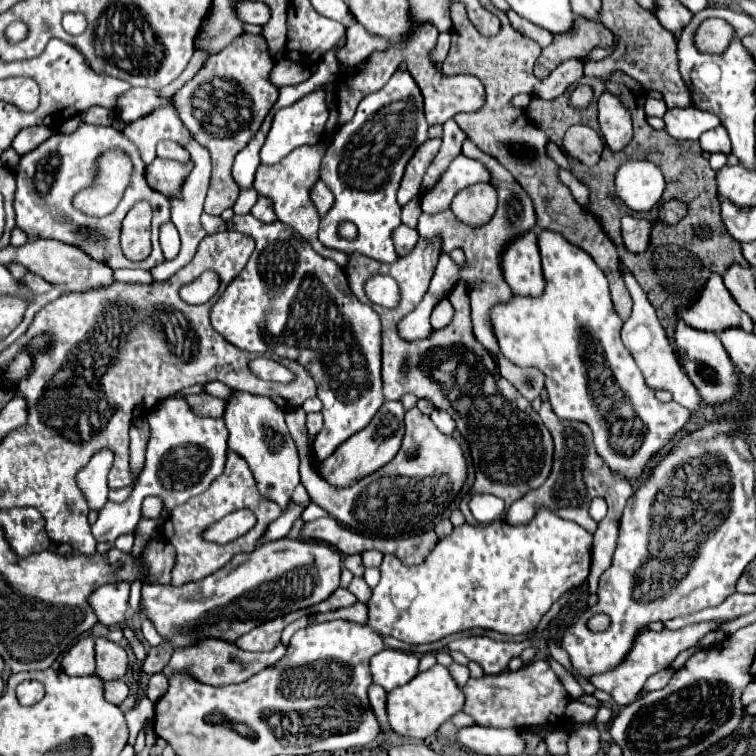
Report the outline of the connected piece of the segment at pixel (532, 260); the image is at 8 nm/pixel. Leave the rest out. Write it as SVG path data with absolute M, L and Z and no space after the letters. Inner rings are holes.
M534 230L512 238L500 258L504 280L514 294L540 296L544 292L544 276Z

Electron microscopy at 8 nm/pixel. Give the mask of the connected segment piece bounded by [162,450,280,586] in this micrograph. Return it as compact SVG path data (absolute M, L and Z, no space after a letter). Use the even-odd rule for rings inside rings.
M228 450L226 468L224 468L224 474L220 476L220 480L216 480L216 484L212 484L212 488L208 488L208 492L204 492L204 496L196 496L196 500L188 500L188 504L184 504L184 506L180 506L180 508L174 508L174 510L170 512L170 522L172 522L172 526L174 526L174 537L168 540L164 533L162 534L164 538L172 544L176 551L176 563L172 569L172 584L174 584L174 586L180 586L180 584L186 584L186 582L202 580L202 578L206 578L208 574L216 572L218 568L222 568L226 562L230 562L230 558L232 558L234 554L240 554L240 552L252 552L252 550L256 548L260 536L264 534L266 526L268 526L272 520L276 520L278 516L280 516L280 506L276 506L272 500L264 498L264 496L258 492L256 482L254 482L254 476L252 476L252 472L250 472L246 460L240 458L234 450ZM242 508L252 510L254 516L258 518L256 526L254 526L250 532L246 532L244 536L240 536L240 538L236 538L234 542L228 542L228 544L216 544L216 542L208 542L208 540L204 538L204 530L206 530L208 526L212 526L214 522L218 522L218 520L224 518L226 514L236 512L236 510L242 510Z

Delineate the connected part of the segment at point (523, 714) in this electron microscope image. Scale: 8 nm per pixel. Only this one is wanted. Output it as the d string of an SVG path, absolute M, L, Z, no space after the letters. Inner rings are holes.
M532 660L516 672L504 670L494 676L470 678L462 690L466 694L464 712L470 714L476 724L494 728L522 728L536 724L558 726L568 702L564 686L558 682L558 676L550 670L546 660Z

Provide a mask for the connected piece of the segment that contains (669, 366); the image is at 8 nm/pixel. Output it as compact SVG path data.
M620 266L620 268L622 268L622 278L624 278L624 282L626 282L626 286L628 286L630 294L632 294L632 300L634 300L632 314L624 322L624 328L622 328L622 342L624 342L624 346L630 350L630 354L634 356L634 360L638 364L638 368L642 370L646 386L650 386L652 390L668 390L678 404L682 404L688 410L696 410L700 394L694 388L694 384L690 382L690 378L684 374L684 370L680 368L680 364L676 360L676 354L674 354L674 348L670 346L670 340L668 340L664 328L660 326L652 304L644 296L644 292L638 286L636 278L624 266Z

